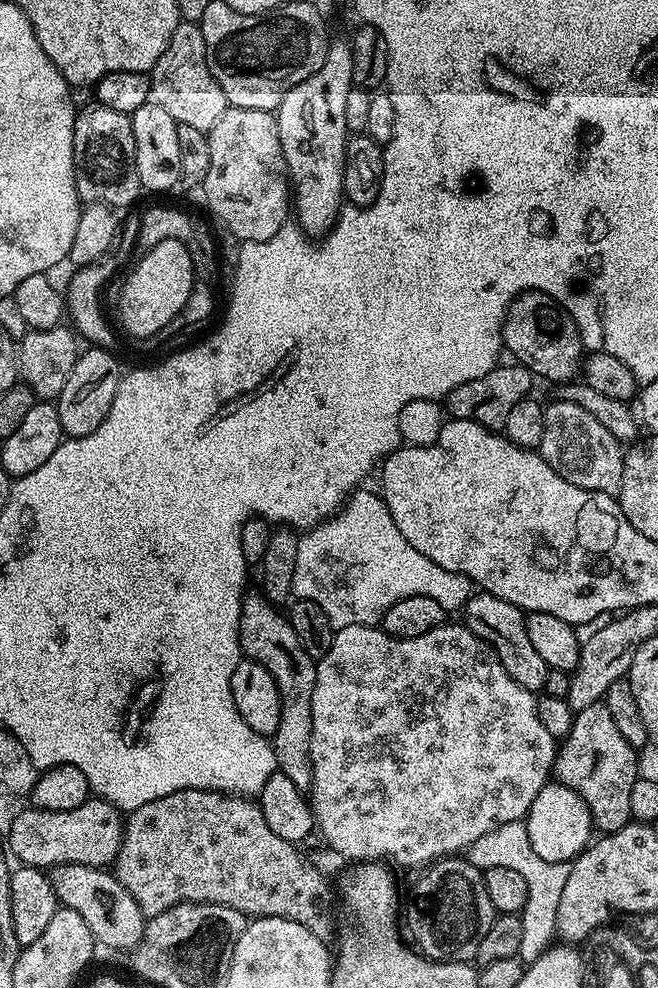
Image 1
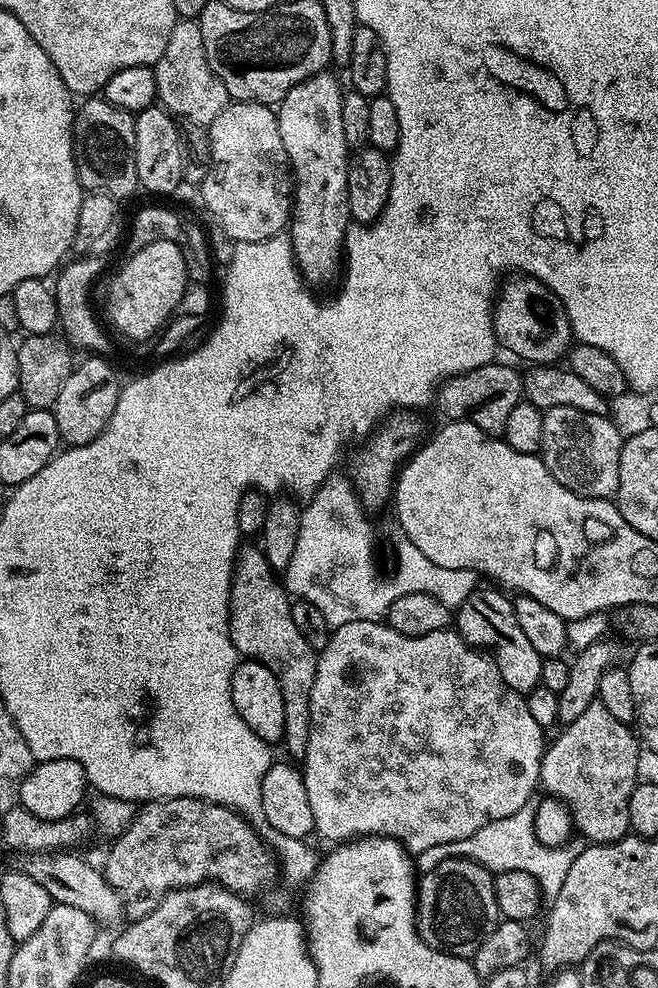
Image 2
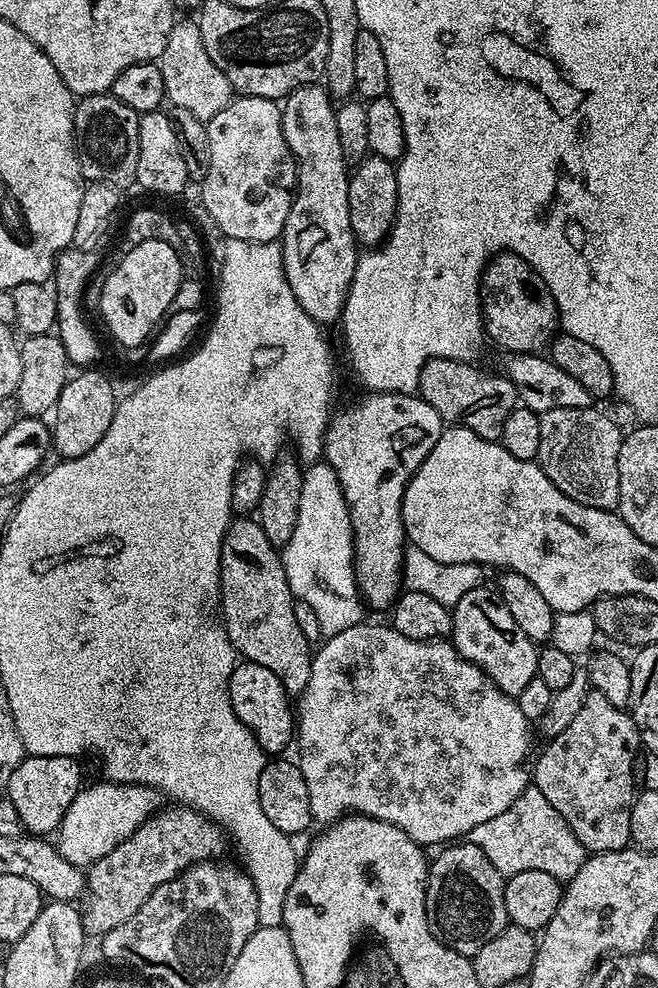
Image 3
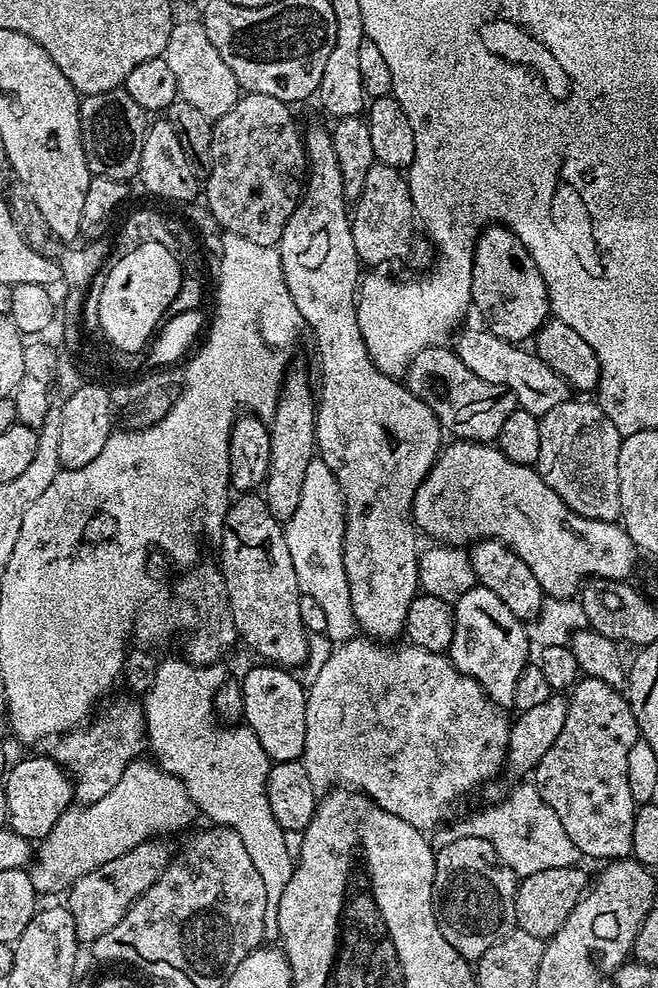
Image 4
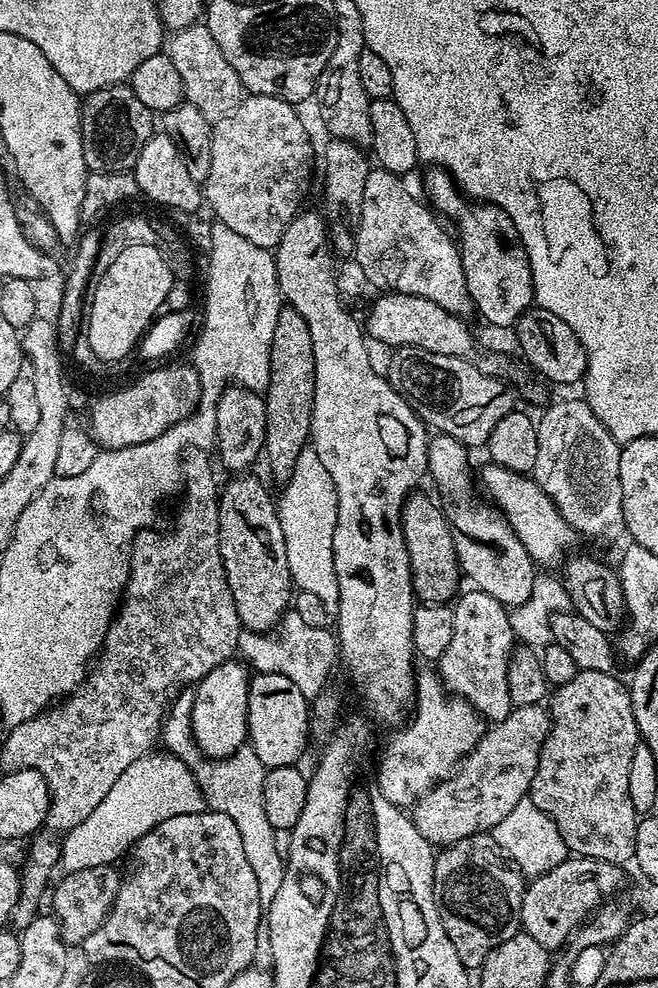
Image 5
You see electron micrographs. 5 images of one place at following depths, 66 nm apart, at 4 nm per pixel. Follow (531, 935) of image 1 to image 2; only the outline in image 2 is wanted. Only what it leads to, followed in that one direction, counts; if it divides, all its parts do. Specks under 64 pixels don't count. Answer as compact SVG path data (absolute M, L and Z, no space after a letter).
M529 802L506 818L492 820L466 839L430 846L429 849L418 852L414 858L414 866L421 875L424 875L446 860L462 857L475 861L493 874L506 870L524 870L538 882L541 895L551 900L558 896L558 891L562 890L563 881L577 857L579 847L572 842L559 848L546 847L537 836L535 818L536 807Z

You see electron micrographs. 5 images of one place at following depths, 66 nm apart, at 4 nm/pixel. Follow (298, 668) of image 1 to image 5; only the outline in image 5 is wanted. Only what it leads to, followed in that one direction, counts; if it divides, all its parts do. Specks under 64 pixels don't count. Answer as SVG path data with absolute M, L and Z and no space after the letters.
M236 474L231 477L232 480L228 485L223 485L222 491L219 493L220 502L220 553L222 554L222 562L224 563L224 573L226 574L226 582L230 586L230 594L234 594L234 606L238 610L238 618L241 625L249 633L252 634L268 634L279 625L281 618L285 612L289 611L290 605L294 600L294 585L292 575L290 574L290 562L286 562L286 538L282 534L282 522L280 521L280 510L274 496L268 493L268 488L253 474Z

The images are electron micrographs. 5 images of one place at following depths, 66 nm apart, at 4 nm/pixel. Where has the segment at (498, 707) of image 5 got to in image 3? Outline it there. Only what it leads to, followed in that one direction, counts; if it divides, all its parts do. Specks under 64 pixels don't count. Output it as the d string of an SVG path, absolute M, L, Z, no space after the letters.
M481 586L470 590L456 603L452 609L450 642L462 658L481 668L502 694L518 697L531 680L537 679L537 641L526 638L526 630L514 622L495 587Z

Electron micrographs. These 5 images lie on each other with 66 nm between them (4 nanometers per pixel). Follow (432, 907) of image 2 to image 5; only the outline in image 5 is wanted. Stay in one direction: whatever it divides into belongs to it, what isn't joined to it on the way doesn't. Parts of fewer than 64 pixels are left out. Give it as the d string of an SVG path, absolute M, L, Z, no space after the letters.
M491 834L467 836L466 838L462 838L457 844L447 845L447 847L437 855L436 865L434 866L434 882L432 883L434 898L438 903L438 914L442 918L442 926L446 926L446 938L450 938L450 942L454 942L454 950L458 950L458 958L462 961L465 968L469 970L479 969L480 965L483 964L484 959L486 958L486 954L490 954L490 950L494 950L494 946L506 942L506 938L514 938L514 934L521 931L520 915L522 914L522 896L525 887L525 874L516 867L511 857L504 852L502 846L495 841Z

